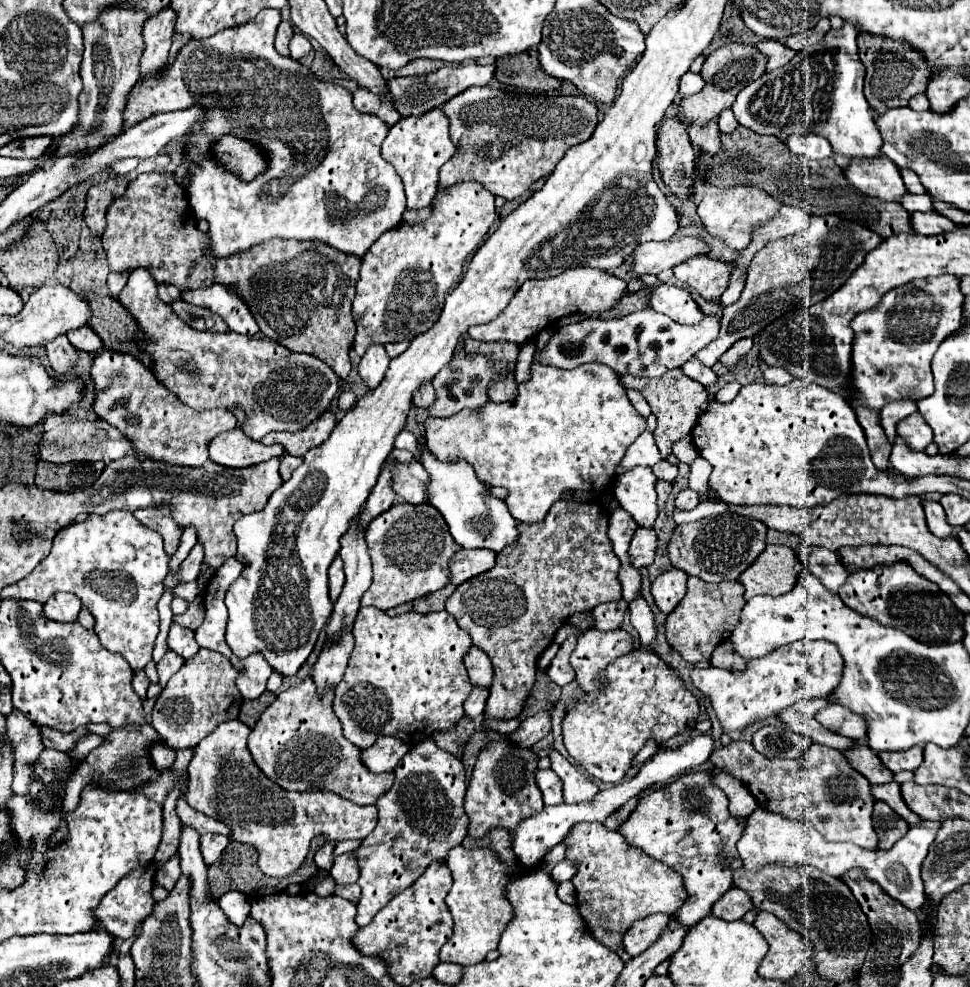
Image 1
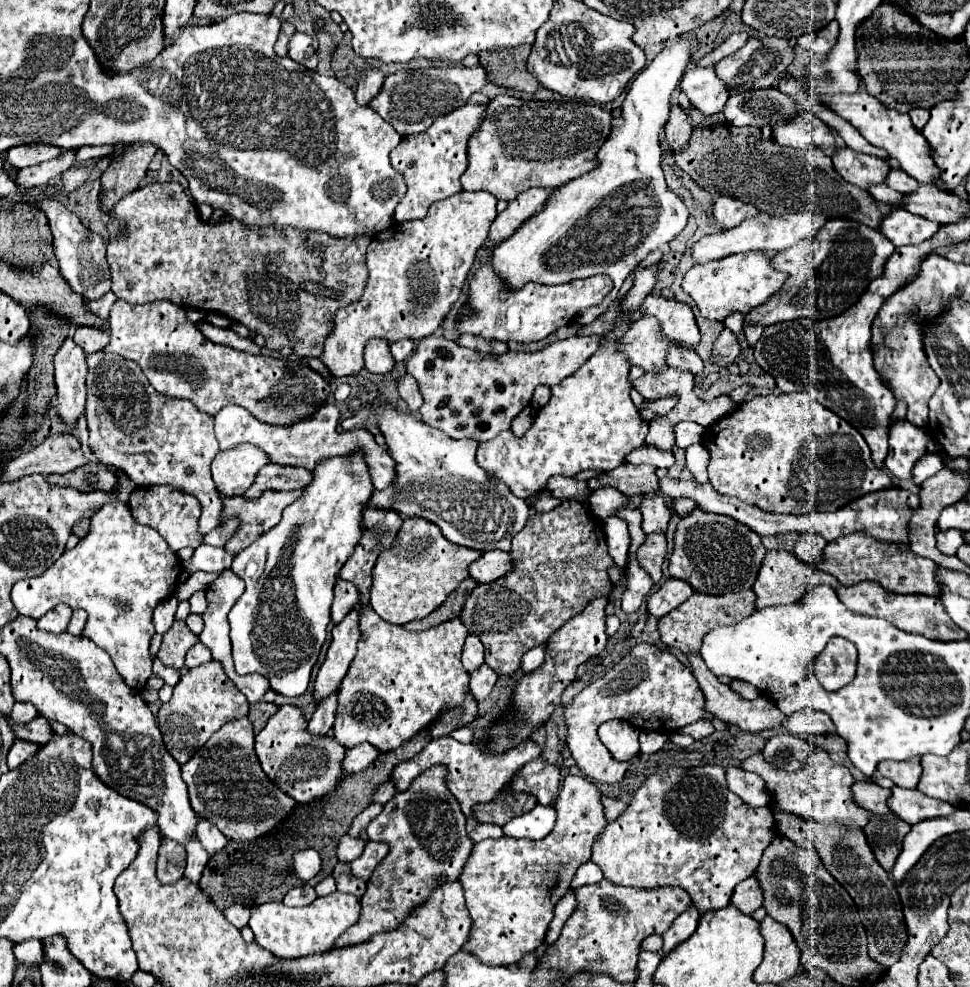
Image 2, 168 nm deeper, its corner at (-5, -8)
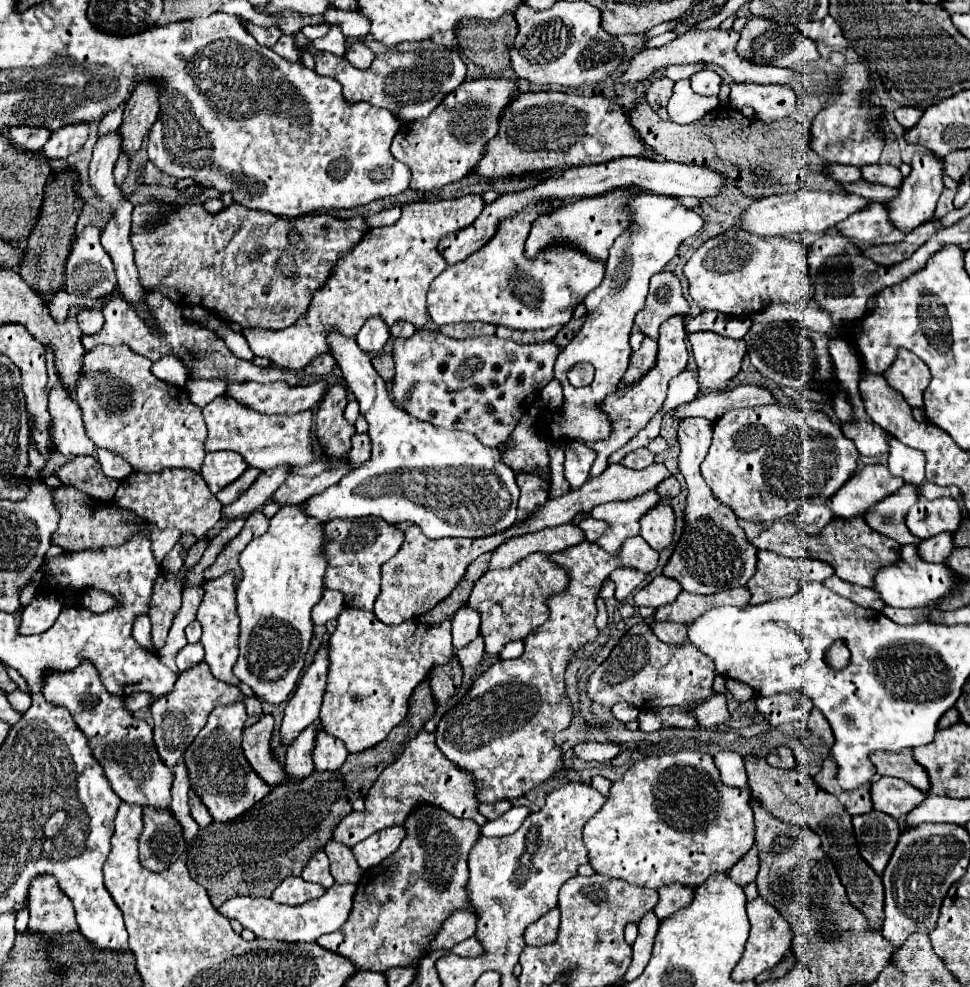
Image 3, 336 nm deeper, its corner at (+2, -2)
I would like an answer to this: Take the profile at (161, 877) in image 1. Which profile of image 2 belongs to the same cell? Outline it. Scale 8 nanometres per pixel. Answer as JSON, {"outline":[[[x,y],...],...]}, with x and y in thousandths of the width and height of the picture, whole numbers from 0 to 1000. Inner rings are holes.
{"outline":[[[168,847],[162,867],[162,890],[168,896],[176,896],[189,888],[189,877],[191,877],[191,859],[185,857],[185,853],[176,853],[172,851],[172,847]]]}

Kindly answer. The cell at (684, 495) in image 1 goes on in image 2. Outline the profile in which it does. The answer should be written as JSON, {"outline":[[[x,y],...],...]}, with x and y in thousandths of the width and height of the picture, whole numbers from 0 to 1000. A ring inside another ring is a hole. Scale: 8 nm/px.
{"outline":[[[696,505],[696,507],[694,507],[694,519],[700,521],[702,525],[704,525],[706,521],[712,521],[714,517],[716,517],[716,509],[712,509],[710,505]]]}

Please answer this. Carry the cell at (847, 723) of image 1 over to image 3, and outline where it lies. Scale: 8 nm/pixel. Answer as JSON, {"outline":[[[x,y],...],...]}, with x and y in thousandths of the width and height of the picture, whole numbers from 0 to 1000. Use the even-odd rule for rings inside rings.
{"outline":[[[812,701],[808,705],[796,705],[796,707],[784,705],[779,707],[779,715],[794,736],[825,732],[831,729],[833,723],[837,721],[837,709],[833,709],[829,701]]]}

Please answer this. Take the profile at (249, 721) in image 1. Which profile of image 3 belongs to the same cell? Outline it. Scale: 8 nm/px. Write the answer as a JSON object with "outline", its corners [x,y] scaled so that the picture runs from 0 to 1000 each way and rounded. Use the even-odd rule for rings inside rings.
{"outline":[[[260,705],[260,707],[254,707],[254,709],[252,709],[252,715],[254,715],[254,719],[256,719],[254,736],[260,736],[260,734],[270,725],[270,711],[264,709],[264,705]]]}

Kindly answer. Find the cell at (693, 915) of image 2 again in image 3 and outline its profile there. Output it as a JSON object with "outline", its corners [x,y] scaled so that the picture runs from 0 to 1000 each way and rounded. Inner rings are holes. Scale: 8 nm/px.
{"outline":[[[693,896],[689,900],[680,900],[678,906],[680,906],[680,914],[674,920],[674,926],[678,928],[678,932],[691,930],[699,922],[711,918],[713,912],[715,912],[715,908],[713,908],[715,902],[713,900],[705,900],[701,896]]]}

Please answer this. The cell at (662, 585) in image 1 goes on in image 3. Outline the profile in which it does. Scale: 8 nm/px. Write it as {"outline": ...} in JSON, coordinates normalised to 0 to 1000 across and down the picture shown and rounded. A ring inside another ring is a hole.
{"outline":[[[680,582],[668,594],[664,594],[662,598],[658,598],[654,602],[654,610],[656,610],[656,614],[680,616],[680,614],[693,612],[693,608],[697,608],[701,600],[703,600],[703,594],[697,588]]]}

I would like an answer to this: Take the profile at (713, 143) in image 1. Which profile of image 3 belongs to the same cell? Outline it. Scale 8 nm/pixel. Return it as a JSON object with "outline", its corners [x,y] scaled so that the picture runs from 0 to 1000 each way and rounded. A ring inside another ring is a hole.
{"outline":[[[727,65],[691,66],[686,71],[686,77],[698,83],[703,80],[710,80],[713,75],[728,69]]]}

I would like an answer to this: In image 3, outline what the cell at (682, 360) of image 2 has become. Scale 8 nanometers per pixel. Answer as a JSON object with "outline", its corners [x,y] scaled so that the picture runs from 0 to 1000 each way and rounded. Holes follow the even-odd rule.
{"outline":[[[693,276],[674,278],[670,284],[670,296],[666,310],[656,318],[656,330],[662,338],[678,344],[678,326],[689,324],[695,318],[707,318],[709,306],[703,298],[701,286]]]}

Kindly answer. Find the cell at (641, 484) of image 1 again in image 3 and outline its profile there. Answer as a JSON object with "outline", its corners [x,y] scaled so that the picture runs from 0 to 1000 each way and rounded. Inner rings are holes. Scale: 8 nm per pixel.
{"outline":[[[676,511],[670,519],[666,519],[660,525],[660,543],[666,545],[666,549],[674,557],[682,557],[693,549],[695,541],[695,519],[687,511]]]}

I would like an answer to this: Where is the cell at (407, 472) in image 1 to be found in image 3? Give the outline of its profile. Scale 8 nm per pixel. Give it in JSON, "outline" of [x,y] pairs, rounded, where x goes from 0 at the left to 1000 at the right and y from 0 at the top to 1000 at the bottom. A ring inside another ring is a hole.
{"outline":[[[225,401],[221,403],[214,411],[208,413],[208,419],[210,419],[210,426],[212,426],[212,432],[214,432],[214,446],[212,446],[212,458],[223,458],[223,456],[239,456],[239,458],[245,458],[252,462],[252,466],[260,472],[260,474],[266,474],[266,476],[278,476],[278,474],[285,474],[285,472],[299,472],[299,474],[311,474],[311,472],[318,472],[318,470],[324,470],[324,468],[336,468],[340,472],[340,476],[351,476],[351,474],[359,474],[359,476],[367,476],[371,474],[379,462],[381,462],[381,444],[379,440],[365,440],[363,442],[363,452],[361,452],[361,458],[357,458],[355,462],[338,462],[334,458],[330,458],[330,462],[326,460],[324,456],[324,440],[322,440],[322,426],[324,426],[324,419],[322,415],[315,415],[315,417],[309,417],[305,421],[274,421],[274,419],[268,419],[247,407],[243,407],[241,403],[237,401]]]}

